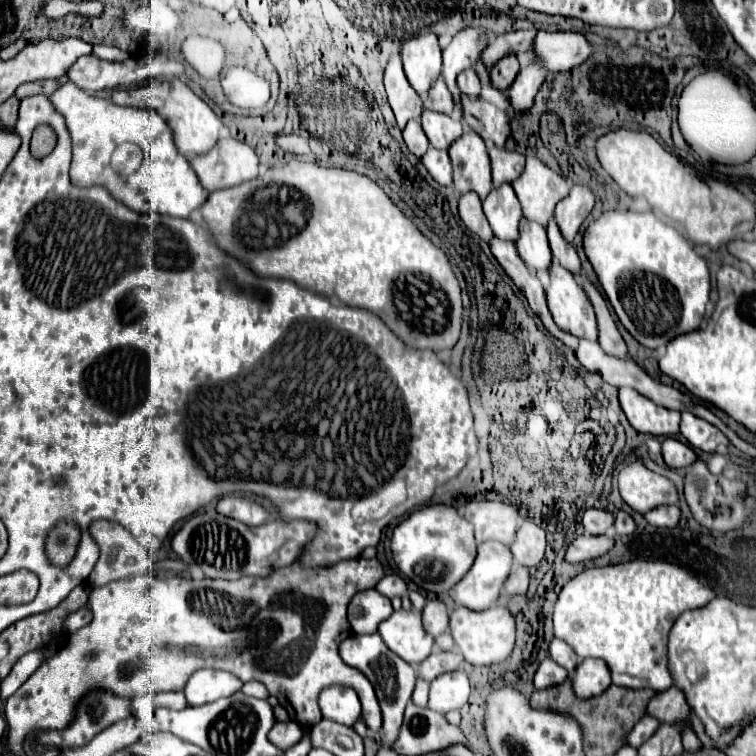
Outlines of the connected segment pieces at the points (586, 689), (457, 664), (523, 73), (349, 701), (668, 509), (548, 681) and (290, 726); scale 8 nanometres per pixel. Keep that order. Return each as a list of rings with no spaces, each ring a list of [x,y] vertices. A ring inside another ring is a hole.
[[[596,658],[582,660],[578,664],[578,668],[574,670],[572,680],[574,680],[574,690],[580,698],[598,696],[612,684],[608,664],[604,664],[604,660],[596,660]]]
[[[432,652],[424,662],[418,666],[418,676],[424,680],[434,680],[436,676],[452,670],[460,670],[464,664],[464,656],[458,652]]]
[[[536,62],[520,68],[516,80],[512,82],[512,86],[508,90],[508,102],[510,102],[510,108],[512,108],[514,116],[518,116],[522,112],[528,112],[532,108],[534,96],[540,90],[544,78],[546,78],[546,72]]]
[[[328,686],[320,692],[318,704],[324,718],[352,726],[360,718],[360,700],[352,688]]]
[[[658,506],[644,514],[644,518],[660,528],[674,528],[680,522],[680,508],[678,506]]]
[[[546,658],[536,670],[534,686],[536,686],[536,690],[540,690],[540,688],[548,688],[552,684],[562,684],[566,680],[566,676],[568,676],[566,668],[556,664],[552,658]]]
[[[276,722],[272,726],[272,730],[268,732],[268,740],[272,740],[272,744],[276,744],[276,748],[280,748],[280,750],[288,750],[302,736],[304,734],[302,734],[302,728],[298,722]]]

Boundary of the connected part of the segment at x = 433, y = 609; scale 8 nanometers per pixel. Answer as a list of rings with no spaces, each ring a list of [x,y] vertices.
[[[440,598],[428,600],[422,614],[424,614],[424,618],[422,618],[424,620],[424,628],[434,638],[448,630],[448,610],[446,610],[446,604]]]

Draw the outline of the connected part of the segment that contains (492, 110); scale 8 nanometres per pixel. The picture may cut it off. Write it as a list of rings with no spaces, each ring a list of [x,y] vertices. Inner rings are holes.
[[[462,96],[462,110],[464,110],[464,122],[478,132],[484,140],[492,140],[498,148],[504,148],[506,138],[510,136],[508,116],[504,110],[496,108],[494,104],[486,102],[484,98],[468,98]]]

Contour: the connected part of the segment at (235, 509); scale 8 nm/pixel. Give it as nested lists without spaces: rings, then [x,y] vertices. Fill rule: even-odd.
[[[236,496],[220,498],[216,512],[220,512],[222,516],[228,516],[228,518],[236,518],[248,526],[260,526],[268,520],[268,512],[260,504],[246,500],[246,498],[236,498]]]

